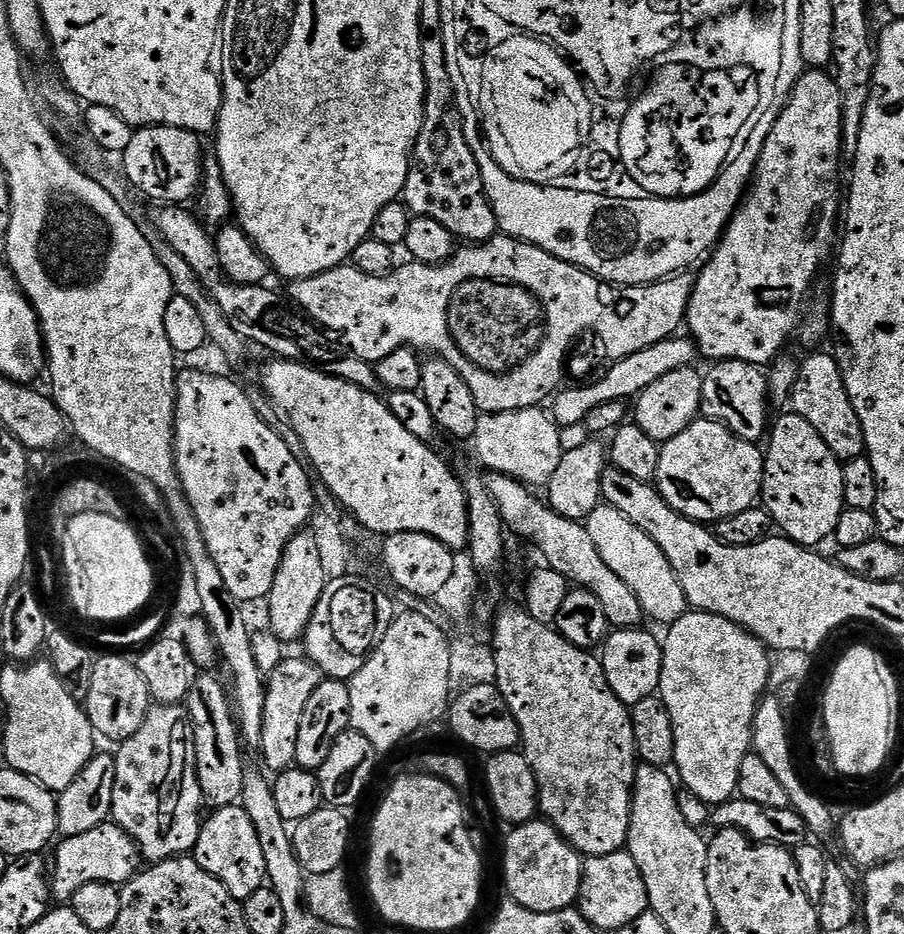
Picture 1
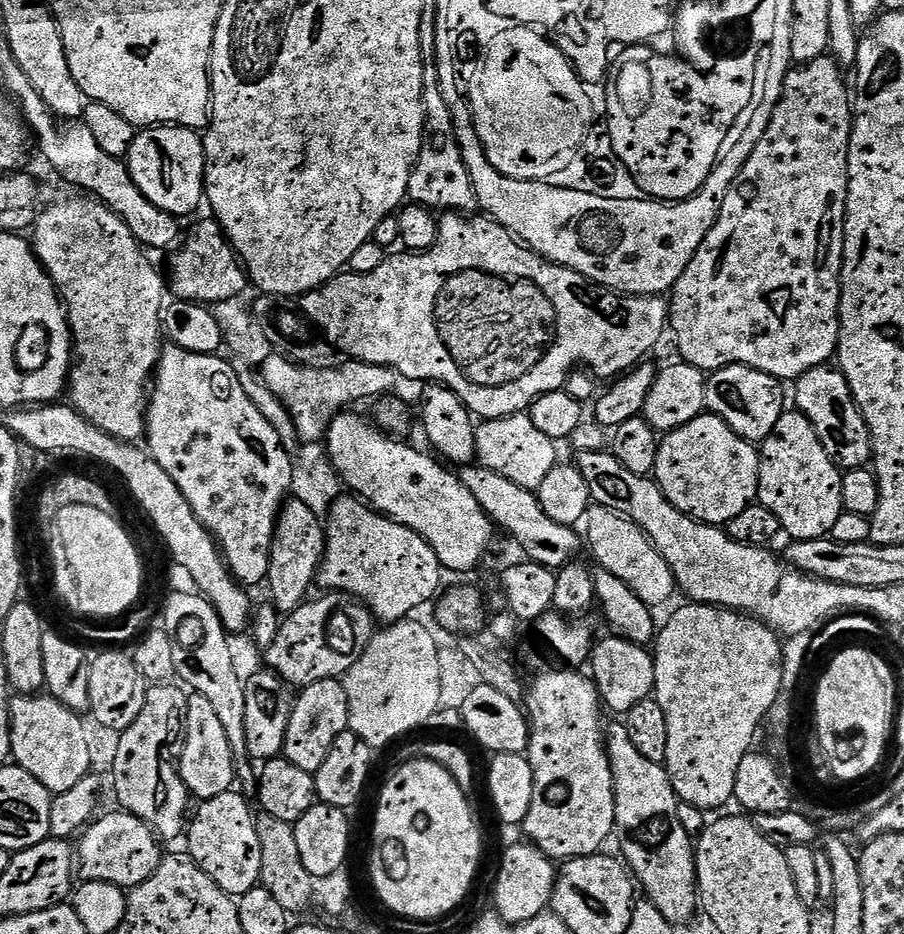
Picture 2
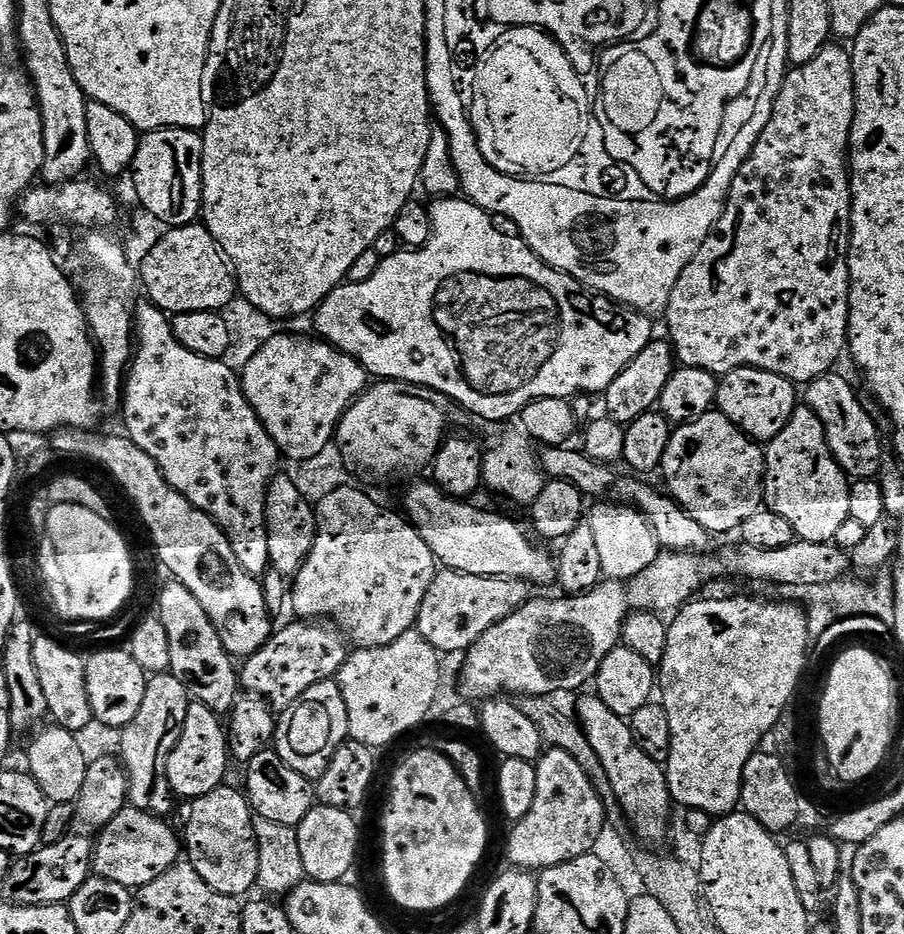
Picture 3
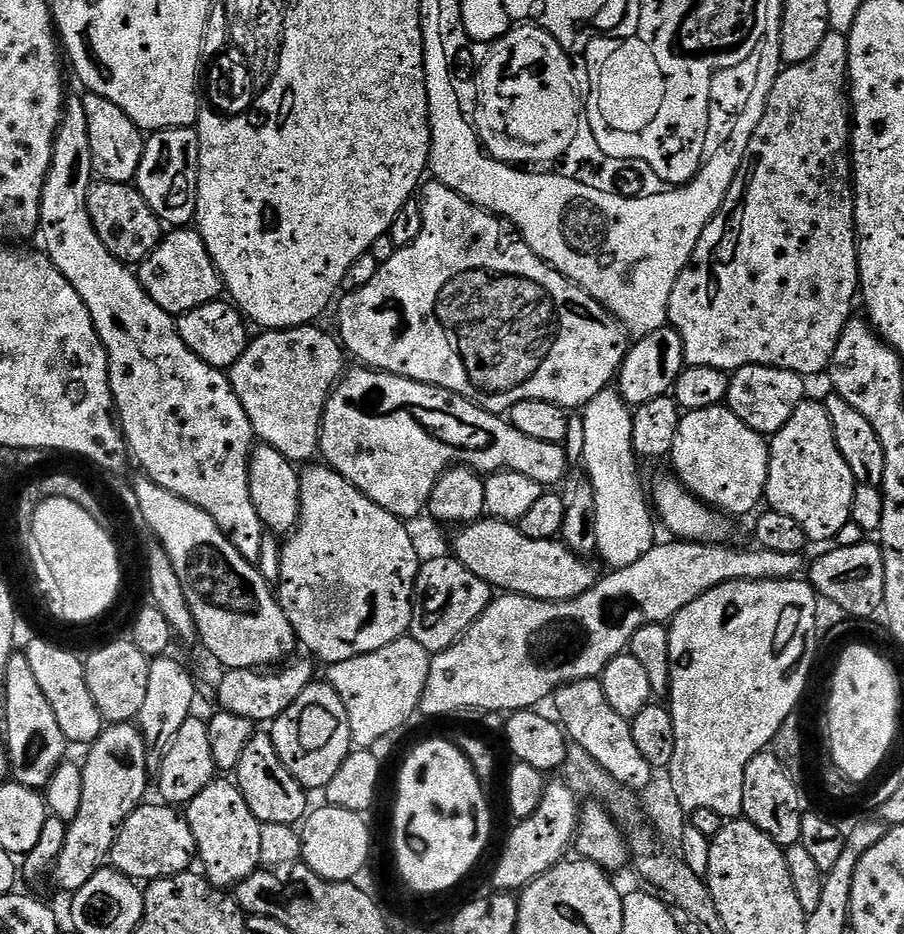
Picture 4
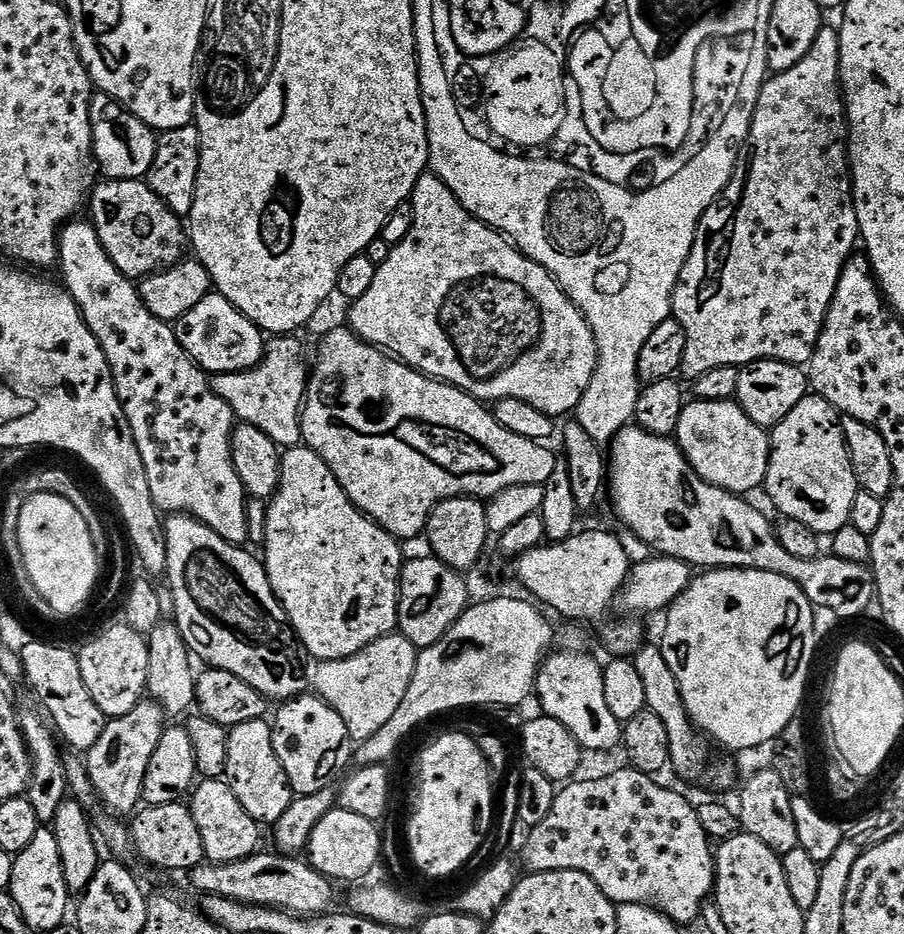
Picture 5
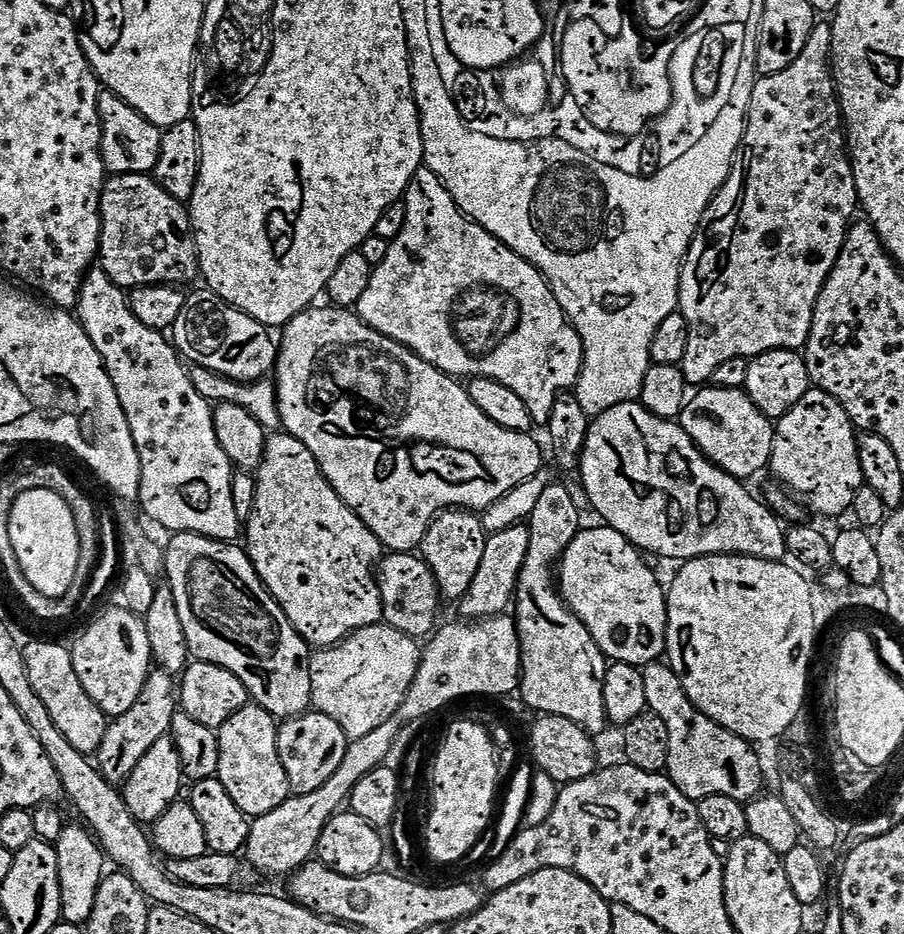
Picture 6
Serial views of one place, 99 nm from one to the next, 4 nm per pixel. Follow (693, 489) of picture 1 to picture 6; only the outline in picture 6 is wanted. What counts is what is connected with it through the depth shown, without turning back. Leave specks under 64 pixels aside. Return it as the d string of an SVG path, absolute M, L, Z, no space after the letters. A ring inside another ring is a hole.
M704 386L697 392L700 393L696 397L693 395L685 403L684 409L680 411L678 423L686 430L686 434L690 434L690 438L700 453L710 463L717 464L726 474L735 476L741 482L751 481L751 476L758 475L763 468L765 471L772 459L772 447L776 433L773 421L769 420L766 414L762 414L762 410L758 410L758 406L754 406L754 402L743 388Z

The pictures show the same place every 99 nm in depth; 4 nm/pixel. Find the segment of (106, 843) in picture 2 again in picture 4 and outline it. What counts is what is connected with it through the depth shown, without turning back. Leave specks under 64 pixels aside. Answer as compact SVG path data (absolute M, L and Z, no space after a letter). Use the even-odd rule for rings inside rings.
M145 802L136 808L134 814L130 814L130 818L126 818L126 822L118 830L118 838L114 838L114 846L110 857L111 867L137 882L151 882L177 876L189 871L197 859L194 834L190 834L187 815L183 811L163 802L155 803Z

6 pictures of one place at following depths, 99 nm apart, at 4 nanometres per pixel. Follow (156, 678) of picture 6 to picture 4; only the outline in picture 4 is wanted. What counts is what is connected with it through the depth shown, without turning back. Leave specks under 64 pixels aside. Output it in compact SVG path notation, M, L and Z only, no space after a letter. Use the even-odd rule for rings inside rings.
M135 723L108 724L104 732L87 749L88 757L82 760L82 806L78 806L78 814L67 821L68 833L66 842L58 854L56 863L50 869L50 877L67 894L74 894L94 878L100 868L105 867L106 861L111 857L114 838L118 838L118 830L134 814L134 810L145 803L144 796L150 792L150 776L148 780L148 755L150 749Z

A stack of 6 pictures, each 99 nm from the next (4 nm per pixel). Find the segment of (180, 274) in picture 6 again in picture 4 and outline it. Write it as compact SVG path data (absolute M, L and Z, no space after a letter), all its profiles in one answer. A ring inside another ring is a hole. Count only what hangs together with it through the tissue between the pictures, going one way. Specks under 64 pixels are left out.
M109 180L94 182L88 191L88 213L98 238L118 259L129 266L139 265L160 244L162 221L150 210L142 194L132 184L115 184Z

